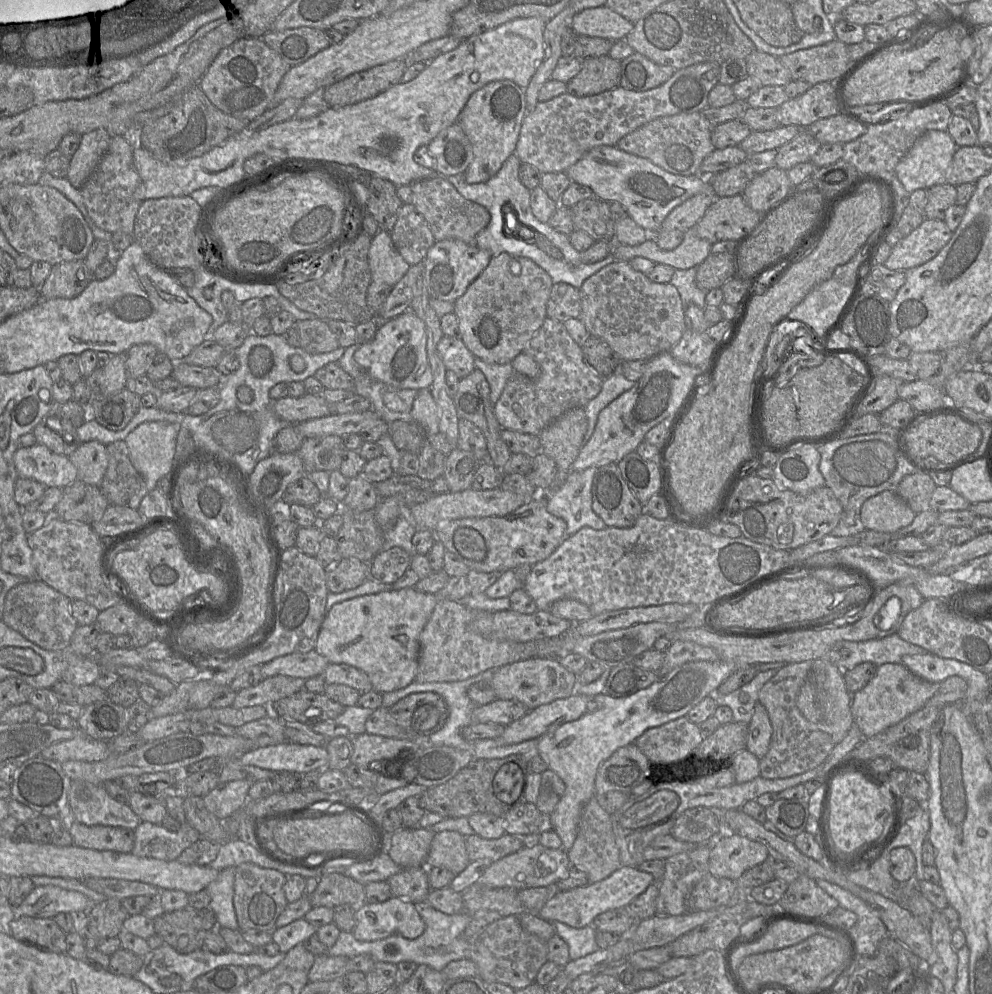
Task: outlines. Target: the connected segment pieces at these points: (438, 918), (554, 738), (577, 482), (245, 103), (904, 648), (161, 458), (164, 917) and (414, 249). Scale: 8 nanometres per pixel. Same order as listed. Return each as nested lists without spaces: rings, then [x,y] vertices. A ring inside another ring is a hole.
[[[427,904],[418,907],[420,915],[426,923],[426,929],[420,937],[409,940],[400,936],[390,936],[381,940],[360,941],[355,938],[352,932],[340,931],[336,943],[327,949],[327,954],[348,958],[369,954],[376,962],[389,962],[395,965],[404,961],[414,962],[417,965],[428,965],[441,972],[452,961],[468,959],[470,943],[466,941],[464,931],[470,922],[469,916],[466,913],[445,914]]]
[[[722,660],[686,662],[630,696],[612,697],[601,693],[590,697],[589,710],[579,719],[566,722],[538,738],[540,757],[565,784],[562,798],[547,817],[547,826],[558,834],[566,852],[576,839],[583,807],[595,796],[599,766],[619,748],[634,743],[647,729],[686,716],[703,698],[714,694],[736,670],[737,666]]]
[[[588,467],[581,471],[571,471],[568,474],[565,482],[557,490],[544,489],[546,493],[546,508],[547,511],[561,519],[566,524],[565,534],[570,537],[575,534],[582,527],[591,527],[595,530],[603,530],[607,527],[604,521],[595,514],[592,509],[591,487],[593,477],[596,473],[597,467]]]
[[[262,38],[239,39],[220,51],[197,85],[220,111],[251,122],[273,107],[275,92],[290,68]]]
[[[892,635],[866,641],[841,641],[834,645],[834,650],[847,648],[849,657],[840,659],[836,665],[844,670],[850,670],[863,662],[871,662],[879,666],[885,663],[901,663],[904,655],[927,654],[924,648],[909,643],[898,636]]]
[[[163,421],[144,422],[132,430],[124,440],[131,463],[142,476],[148,491],[155,489],[157,481],[176,467],[177,461],[174,461],[174,457],[179,428],[179,424]]]
[[[184,908],[163,912],[153,919],[155,934],[180,954],[188,954],[204,944],[210,931],[217,931],[217,920],[209,908]]]
[[[403,204],[398,213],[398,219],[390,235],[396,250],[411,266],[424,261],[427,251],[436,242],[429,225],[413,204]]]

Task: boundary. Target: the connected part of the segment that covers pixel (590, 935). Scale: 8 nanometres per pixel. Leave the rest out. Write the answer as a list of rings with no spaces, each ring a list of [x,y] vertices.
[[[559,921],[551,923],[556,934],[568,945],[570,960],[577,960],[599,949],[595,942],[596,930],[593,925],[573,928]]]

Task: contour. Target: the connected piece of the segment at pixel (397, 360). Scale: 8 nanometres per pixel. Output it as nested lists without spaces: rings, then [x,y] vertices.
[[[411,309],[378,327],[374,339],[362,344],[354,353],[354,359],[373,379],[396,389],[430,389],[433,384],[426,326]]]

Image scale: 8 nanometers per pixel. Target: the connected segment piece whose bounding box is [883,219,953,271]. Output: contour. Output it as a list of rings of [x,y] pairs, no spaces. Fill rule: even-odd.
[[[924,219],[919,227],[892,247],[891,254],[883,265],[895,271],[920,266],[934,258],[952,235],[953,232],[944,220]]]

